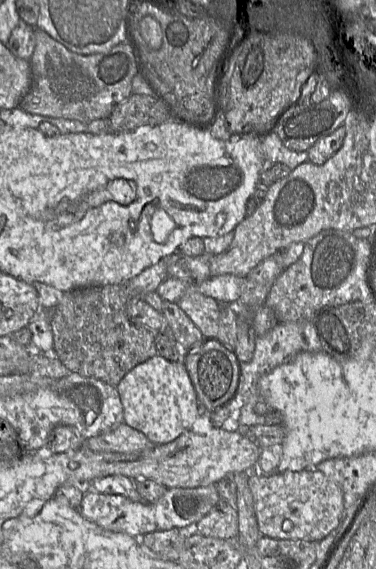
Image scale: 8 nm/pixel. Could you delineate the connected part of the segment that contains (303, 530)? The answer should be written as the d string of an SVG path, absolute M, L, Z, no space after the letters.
M317 468L272 474L250 473L249 485L258 528L264 536L317 543L340 524L344 505L342 489Z

